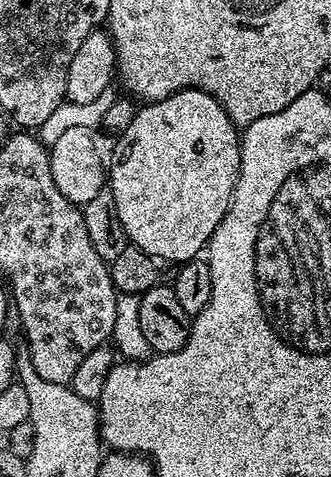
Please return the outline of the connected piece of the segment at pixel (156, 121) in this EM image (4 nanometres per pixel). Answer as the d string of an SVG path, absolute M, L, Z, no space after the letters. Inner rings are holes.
M198 89L180 90L176 94L166 96L157 102L141 105L139 108L141 110L129 120L128 127L121 132L120 139L117 140L116 147L112 150L112 164L110 160L110 165L106 170L106 178L114 196L116 215L124 229L125 239L131 245L141 249L142 252L148 253L152 258L164 264L167 262L176 262L175 264L191 262L199 255L196 254L199 250L201 253L207 247L218 228L218 224L222 224L222 220L228 214L228 205L232 203L232 194L236 190L236 180L240 177L241 131L230 120L230 116L222 108L222 104L218 104L218 100L213 94L207 94Z

